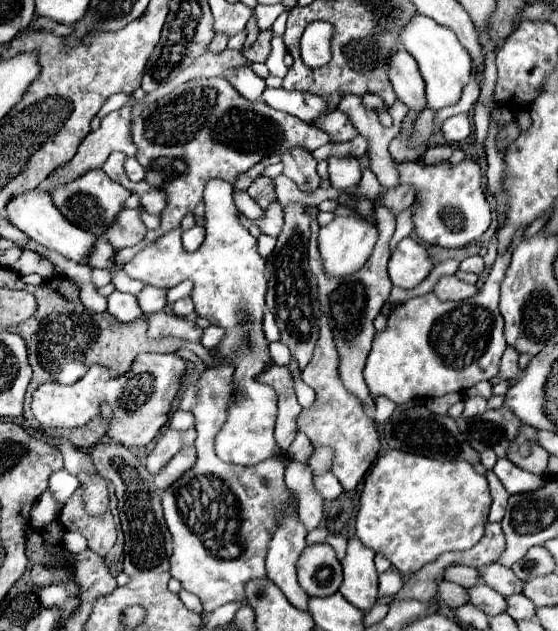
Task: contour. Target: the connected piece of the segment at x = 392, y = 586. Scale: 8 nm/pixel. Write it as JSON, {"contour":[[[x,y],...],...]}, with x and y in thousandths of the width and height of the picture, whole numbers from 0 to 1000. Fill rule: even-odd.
{"contour":[[[694,902],[690,908],[679,911],[679,946],[683,949],[708,943],[719,930],[722,930],[722,918],[715,914],[708,902]]]}

